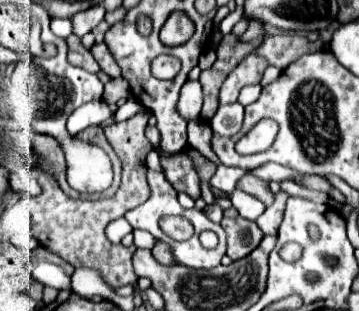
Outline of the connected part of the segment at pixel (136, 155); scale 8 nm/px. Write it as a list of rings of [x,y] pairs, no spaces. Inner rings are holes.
[[[142,109],[128,121],[110,123],[104,127],[108,143],[112,145],[114,153],[122,161],[120,189],[108,199],[96,199],[96,201],[70,199],[68,195],[62,193],[62,189],[56,185],[56,179],[50,173],[44,173],[44,171],[38,173],[38,183],[42,187],[42,193],[36,197],[32,235],[40,241],[42,247],[60,255],[72,267],[98,269],[102,273],[104,281],[114,289],[138,281],[138,277],[132,269],[132,255],[134,255],[136,247],[124,247],[124,245],[110,243],[108,237],[104,235],[104,229],[112,219],[122,217],[126,211],[138,207],[140,203],[144,203],[150,197],[150,185],[146,181],[146,155],[152,149],[152,145],[144,137],[148,119],[150,119],[148,109]]]

